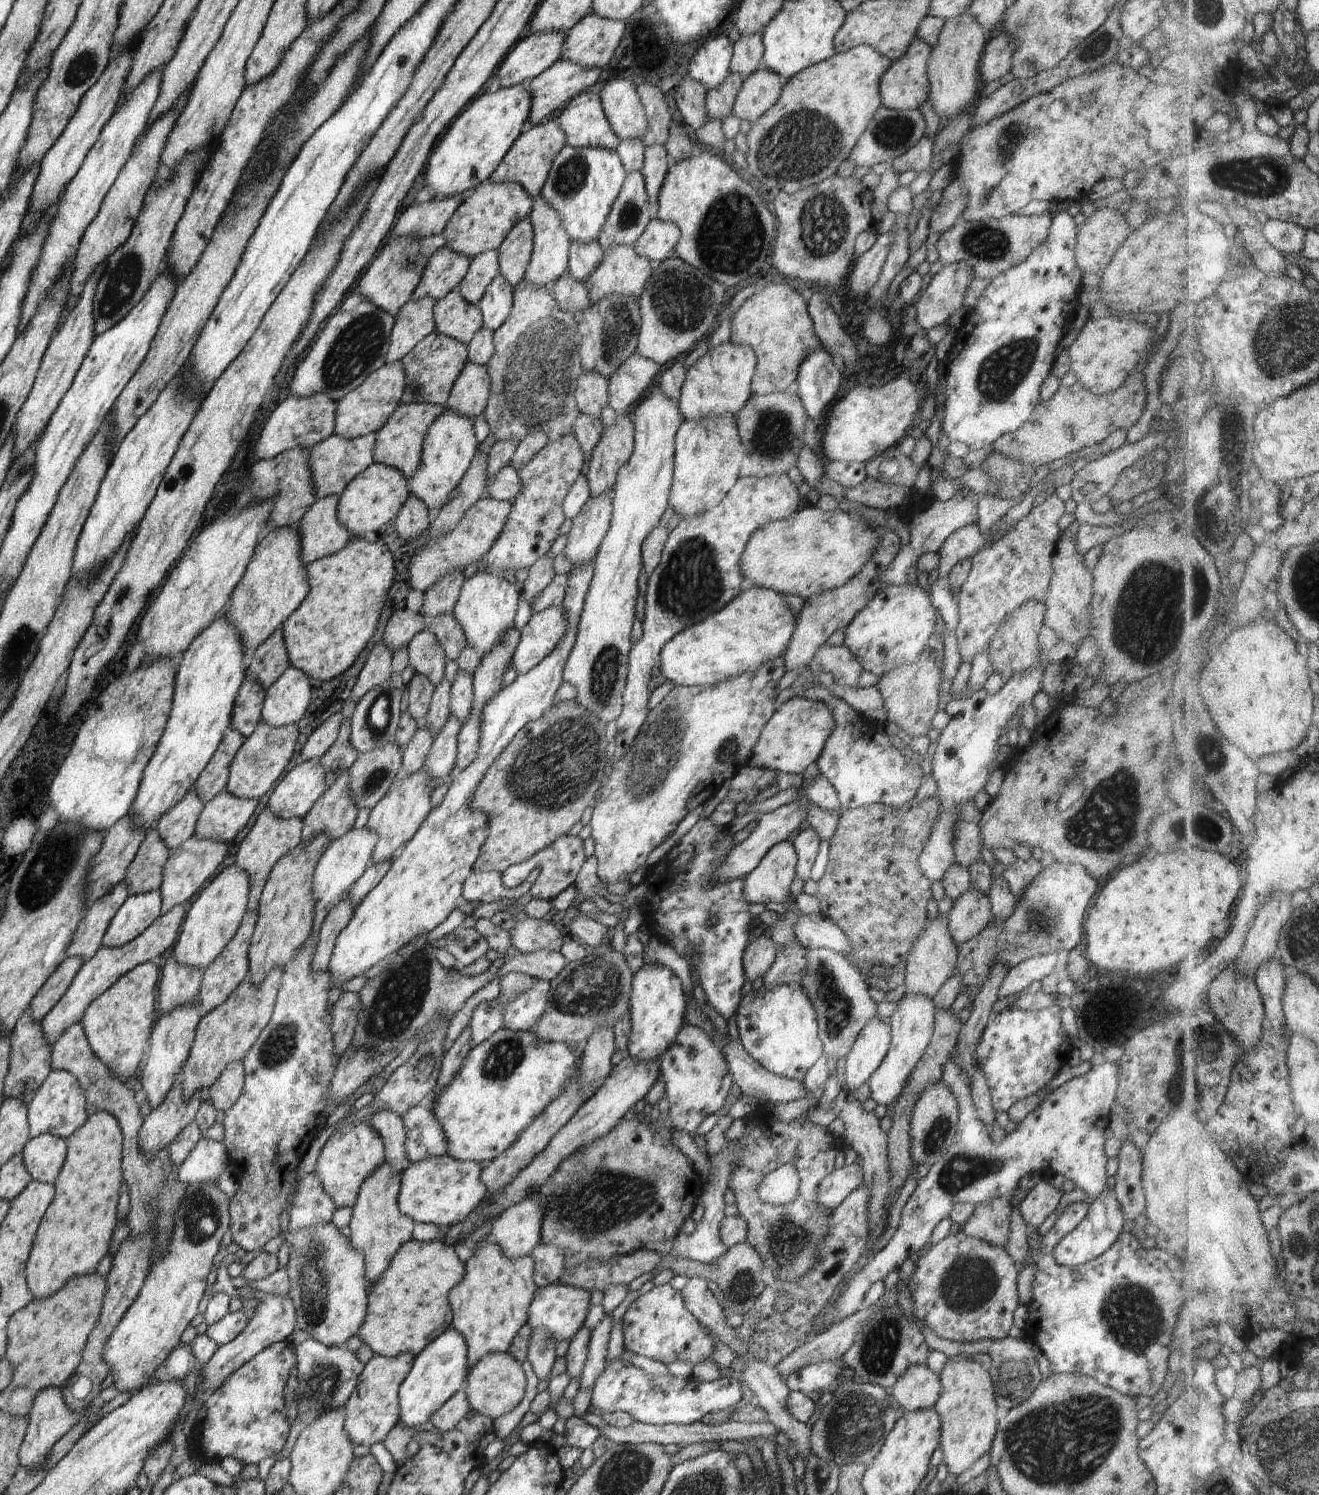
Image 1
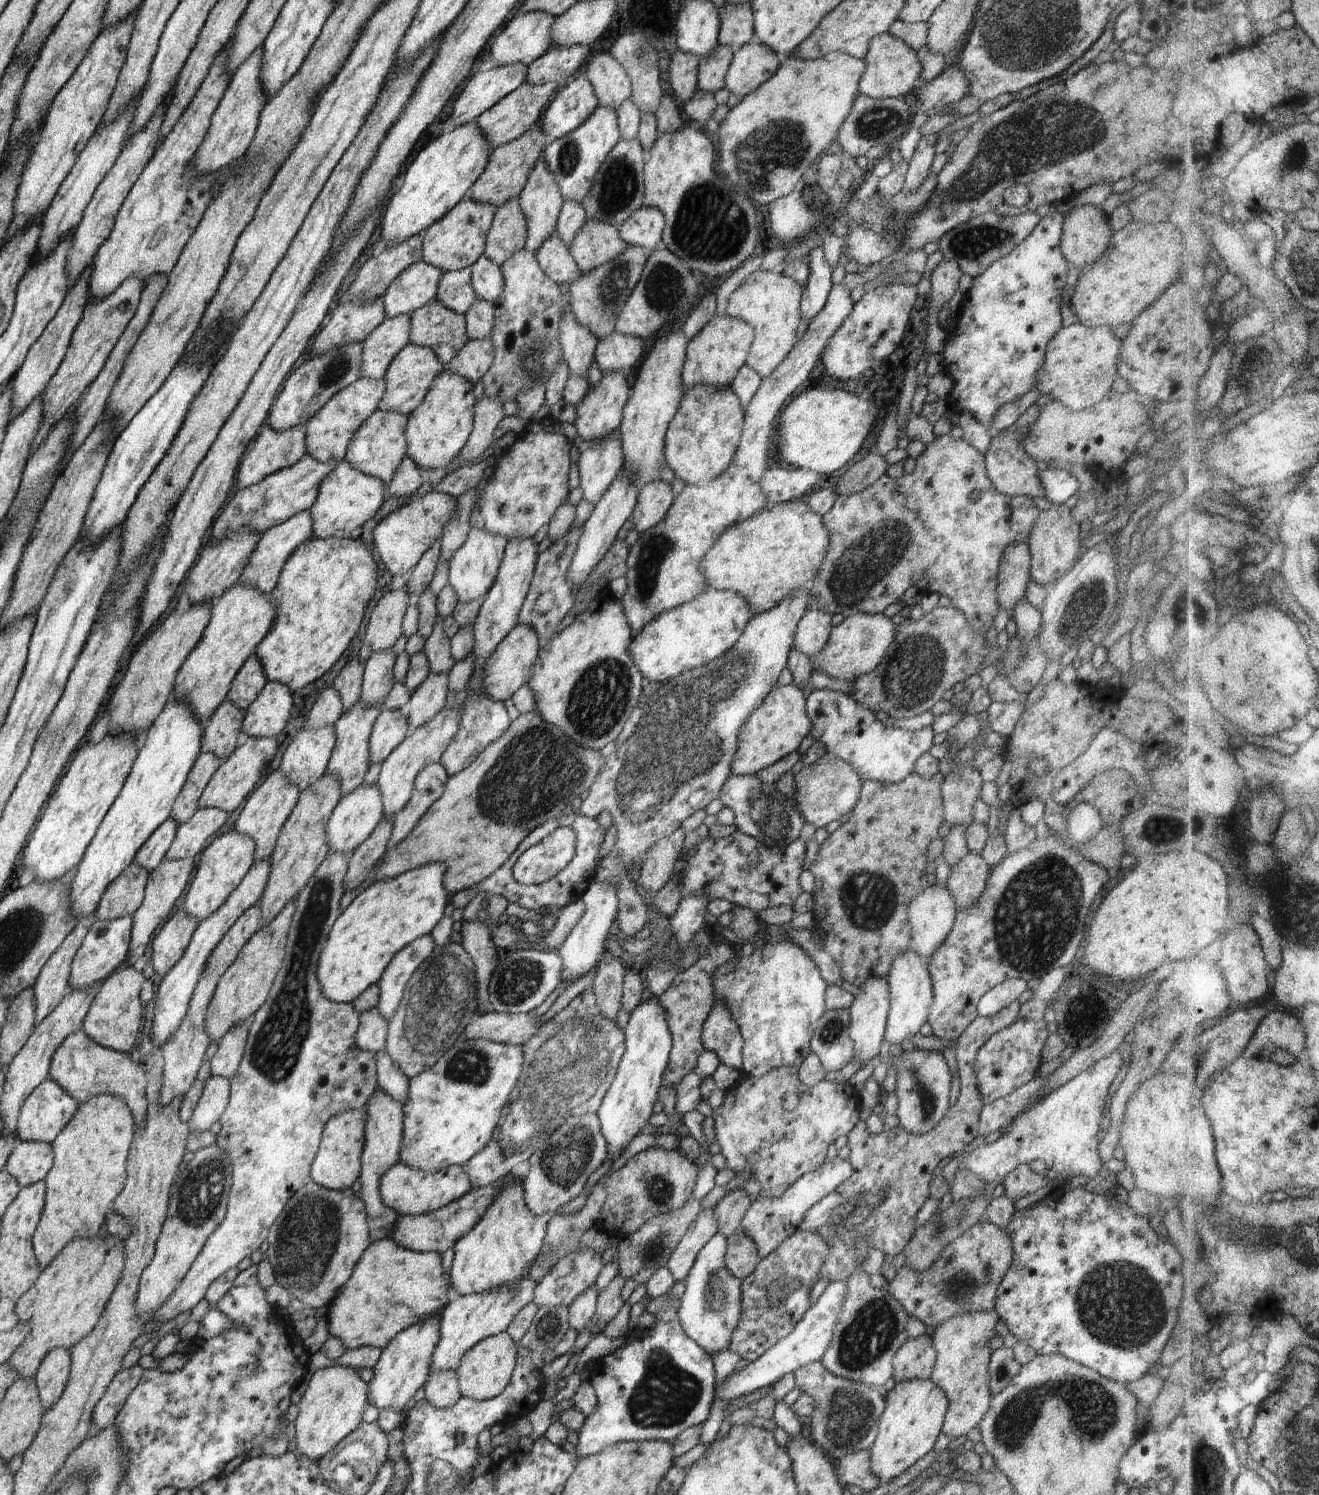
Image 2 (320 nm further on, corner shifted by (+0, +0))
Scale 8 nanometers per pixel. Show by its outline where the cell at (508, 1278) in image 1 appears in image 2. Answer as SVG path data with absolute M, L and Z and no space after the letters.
M505 1178L482 1218L453 1246L453 1265L448 1279L460 1296L515 1285L525 1277L544 1246L547 1224L555 1212L535 1215L524 1200L522 1180Z

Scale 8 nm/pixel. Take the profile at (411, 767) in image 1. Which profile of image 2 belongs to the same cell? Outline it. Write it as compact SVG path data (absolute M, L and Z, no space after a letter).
M430 673L411 693L405 710L410 730L426 724L446 704L449 678L446 673Z

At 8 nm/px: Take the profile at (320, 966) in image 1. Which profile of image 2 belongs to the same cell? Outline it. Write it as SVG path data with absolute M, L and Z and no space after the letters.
M382 817L376 828L360 846L349 855L345 890L350 891L365 880L369 870L379 862L387 849L393 831L393 817Z

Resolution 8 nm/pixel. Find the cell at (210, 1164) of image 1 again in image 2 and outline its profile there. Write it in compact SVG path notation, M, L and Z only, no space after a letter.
M210 1075L204 1082L203 1093L198 1099L190 1120L190 1132L199 1133L208 1131L229 1103L229 1080L218 1075Z

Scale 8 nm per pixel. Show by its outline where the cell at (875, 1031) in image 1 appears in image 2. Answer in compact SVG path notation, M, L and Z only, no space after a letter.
M868 977L860 986L860 993L853 997L848 1010L850 1024L849 1035L854 1043L854 1060L867 1064L872 1058L878 1056L880 1044L885 1038L885 1028L889 1013L889 984L883 977Z

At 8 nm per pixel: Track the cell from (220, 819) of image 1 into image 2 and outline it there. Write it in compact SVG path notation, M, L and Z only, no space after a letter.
M198 809L188 822L182 823L166 851L164 859L194 859L205 848L204 844L222 828L230 814L222 809Z

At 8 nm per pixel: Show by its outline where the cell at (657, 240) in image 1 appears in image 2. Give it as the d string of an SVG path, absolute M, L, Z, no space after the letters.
M642 206L619 225L618 230L624 242L653 252L661 241L664 227L665 216L660 209Z

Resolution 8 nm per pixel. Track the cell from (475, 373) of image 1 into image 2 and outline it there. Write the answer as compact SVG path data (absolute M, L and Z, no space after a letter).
M489 337L469 339L449 362L448 371L462 375L467 381L476 384L493 363L493 344Z

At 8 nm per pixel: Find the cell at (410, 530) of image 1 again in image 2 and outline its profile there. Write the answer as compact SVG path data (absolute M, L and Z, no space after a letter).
M406 456L394 471L392 480L386 488L386 493L392 493L397 497L408 500L416 494L416 490L420 488L424 480L422 472L412 458Z

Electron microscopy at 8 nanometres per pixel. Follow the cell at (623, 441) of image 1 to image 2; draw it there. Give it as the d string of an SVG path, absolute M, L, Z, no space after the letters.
M620 371L603 372L600 382L598 382L596 386L589 385L589 389L586 391L584 398L582 398L580 402L577 402L573 409L567 410L574 412L573 415L575 417L575 423L572 424L572 426L574 426L580 438L586 439L587 441L592 441L594 439L607 437L614 431L619 430L623 417L623 408L625 407L626 402L628 402L632 391L632 388L630 388L626 382L626 376L624 376L624 374L622 374Z

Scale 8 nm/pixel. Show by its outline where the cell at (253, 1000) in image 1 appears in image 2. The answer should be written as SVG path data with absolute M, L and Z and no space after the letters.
M291 898L269 925L258 929L240 949L236 960L222 974L208 1005L204 1026L211 1040L220 1042L226 1031L238 1023L249 1022L253 1014L266 1002L274 979L282 966L287 934L291 925L297 898Z

